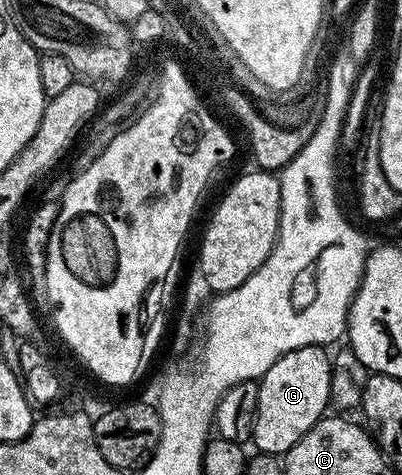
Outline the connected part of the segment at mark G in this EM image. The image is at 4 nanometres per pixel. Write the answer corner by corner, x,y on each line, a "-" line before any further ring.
323,347
293,349
282,355
265,372
262,379
258,380
259,396
257,397
257,413
255,414
253,432
253,444
255,443
254,450
256,452
265,455
286,456
287,450
293,445
297,445
297,441
301,441
301,437
305,437
305,433
309,433
309,429
313,429
313,425
324,418
326,411
323,410
328,410
331,402
329,385
331,384
332,360
332,356
326,355
325,352

